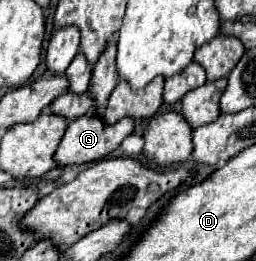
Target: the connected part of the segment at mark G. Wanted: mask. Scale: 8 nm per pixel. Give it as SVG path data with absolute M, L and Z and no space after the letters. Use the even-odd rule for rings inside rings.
M83 114L79 118L75 118L73 122L69 122L65 136L57 148L55 160L59 166L65 164L85 164L85 162L95 162L101 160L103 156L111 154L129 134L133 132L133 118L123 118L117 124L107 124L103 122L101 116L95 114Z

